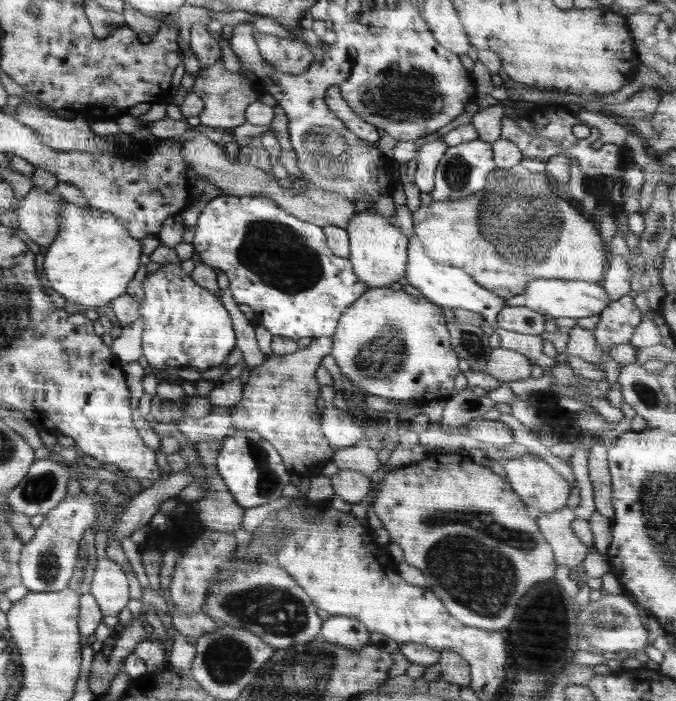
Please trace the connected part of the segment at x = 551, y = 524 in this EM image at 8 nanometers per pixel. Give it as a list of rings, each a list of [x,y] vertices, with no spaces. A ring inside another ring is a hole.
[[[566,506],[554,512],[541,513],[536,517],[540,532],[552,547],[557,564],[568,566],[578,573],[589,551],[588,546],[580,541],[570,527],[576,520],[575,512]]]

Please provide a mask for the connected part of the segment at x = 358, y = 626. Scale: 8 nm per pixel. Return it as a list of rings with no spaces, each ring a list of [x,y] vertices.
[[[329,616],[326,622],[322,623],[319,638],[357,651],[369,643],[369,633],[358,619]]]

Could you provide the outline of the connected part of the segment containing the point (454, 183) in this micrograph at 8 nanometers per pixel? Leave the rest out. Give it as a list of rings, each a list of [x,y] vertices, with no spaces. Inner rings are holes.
[[[479,138],[463,142],[458,146],[448,147],[438,163],[434,188],[429,193],[432,194],[432,198],[436,202],[456,200],[473,195],[486,186],[488,175],[494,167],[491,144]]]

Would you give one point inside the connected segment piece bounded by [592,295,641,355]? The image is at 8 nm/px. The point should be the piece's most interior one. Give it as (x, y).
(618, 322)

